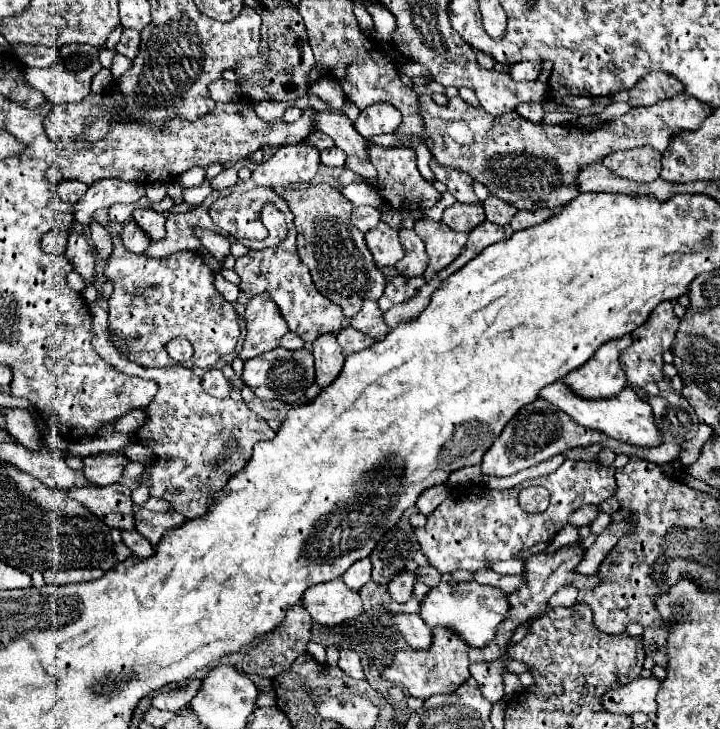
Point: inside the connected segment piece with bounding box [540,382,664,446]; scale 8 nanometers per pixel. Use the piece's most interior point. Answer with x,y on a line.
626,418

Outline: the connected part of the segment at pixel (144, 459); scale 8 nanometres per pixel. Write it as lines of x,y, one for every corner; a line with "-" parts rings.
130,444
130,446
126,446
124,454
132,462
142,462
142,464
150,464
150,460
154,460
154,456
150,456
150,448
142,448
142,444

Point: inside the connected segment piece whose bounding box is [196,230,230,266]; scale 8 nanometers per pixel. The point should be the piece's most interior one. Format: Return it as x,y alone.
218,246

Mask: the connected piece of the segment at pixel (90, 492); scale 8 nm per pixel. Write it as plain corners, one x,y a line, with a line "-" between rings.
110,484
102,488
74,488
66,492
70,498
84,504
92,514
104,520
110,528
134,530
134,502
130,488
124,484

